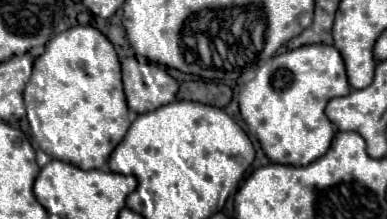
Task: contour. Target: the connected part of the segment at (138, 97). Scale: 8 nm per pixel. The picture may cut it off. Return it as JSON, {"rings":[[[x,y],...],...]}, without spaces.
{"rings":[[[136,58],[122,60],[122,80],[124,80],[124,94],[126,94],[128,108],[138,114],[170,104],[178,92],[178,82],[166,70],[162,70],[156,64],[140,64]]]}

